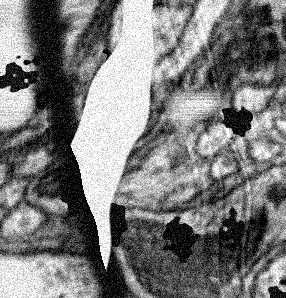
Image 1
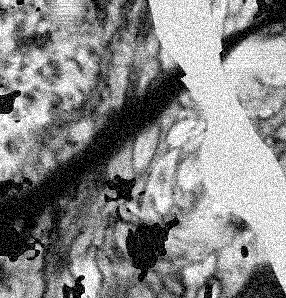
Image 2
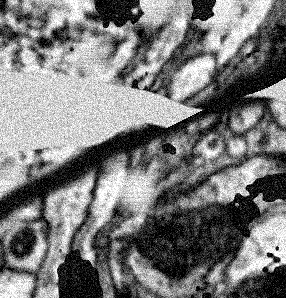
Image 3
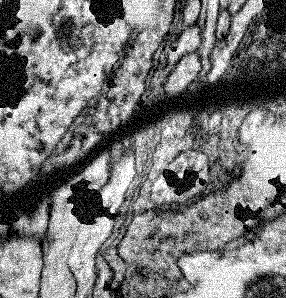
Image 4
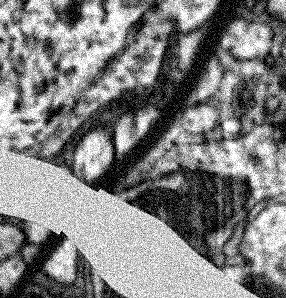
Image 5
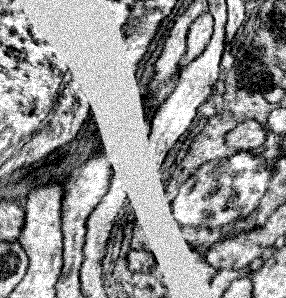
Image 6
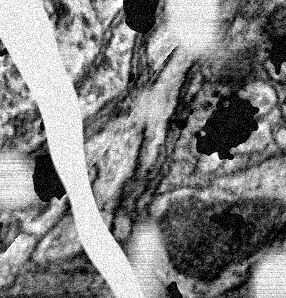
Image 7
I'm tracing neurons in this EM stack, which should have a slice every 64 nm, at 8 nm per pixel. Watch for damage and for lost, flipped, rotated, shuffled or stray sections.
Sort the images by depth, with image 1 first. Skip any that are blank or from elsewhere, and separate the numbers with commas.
1, 5, 7, 3, 4, 2, 6

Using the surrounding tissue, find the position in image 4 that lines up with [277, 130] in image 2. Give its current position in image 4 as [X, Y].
[241, 132]

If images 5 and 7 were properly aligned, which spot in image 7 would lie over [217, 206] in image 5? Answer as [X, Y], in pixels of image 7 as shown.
[253, 233]

